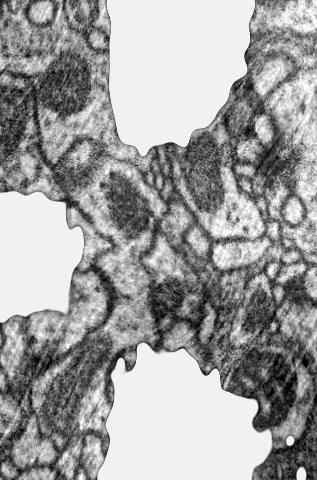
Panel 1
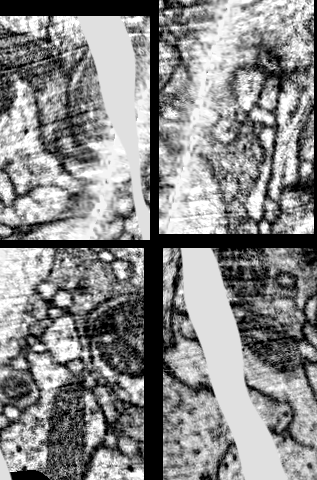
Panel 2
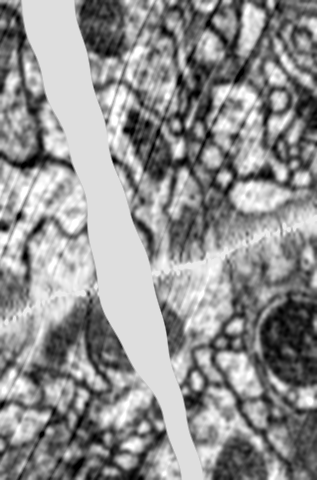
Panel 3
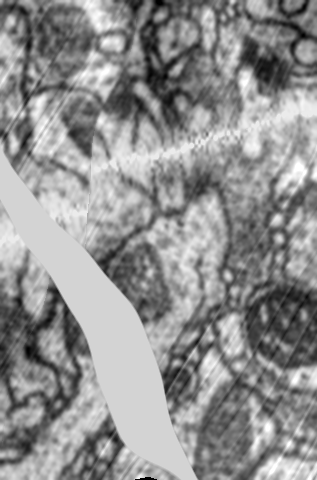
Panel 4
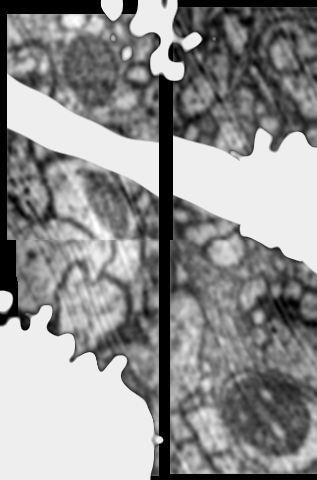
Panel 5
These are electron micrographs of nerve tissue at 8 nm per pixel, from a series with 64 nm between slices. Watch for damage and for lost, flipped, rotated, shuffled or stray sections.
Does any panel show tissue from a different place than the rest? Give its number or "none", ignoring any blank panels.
none

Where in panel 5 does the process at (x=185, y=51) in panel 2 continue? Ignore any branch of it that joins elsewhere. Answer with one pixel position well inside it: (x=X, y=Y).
(x=216, y=64)

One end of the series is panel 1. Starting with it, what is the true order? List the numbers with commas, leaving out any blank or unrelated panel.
1, 3, 5, 4, 2

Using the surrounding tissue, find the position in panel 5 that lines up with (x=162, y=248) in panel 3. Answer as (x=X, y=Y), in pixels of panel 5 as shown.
(x=135, y=307)

